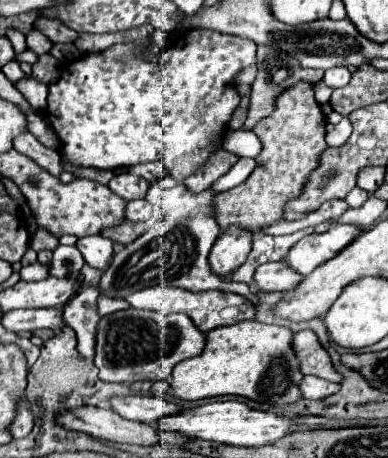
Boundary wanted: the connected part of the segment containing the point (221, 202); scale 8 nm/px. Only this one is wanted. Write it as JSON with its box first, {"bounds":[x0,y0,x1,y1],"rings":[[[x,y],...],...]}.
{"bounds":[214,82,328,232],"rings":[[[298,82],[292,90],[280,96],[276,110],[256,124],[254,134],[262,142],[262,150],[256,156],[256,168],[250,178],[232,190],[220,192],[214,198],[216,220],[222,228],[238,224],[246,230],[256,232],[260,226],[272,224],[282,218],[284,204],[298,194],[304,186],[306,176],[316,168],[318,156],[328,148],[324,140],[326,118],[314,100],[314,88],[310,82]]]}

